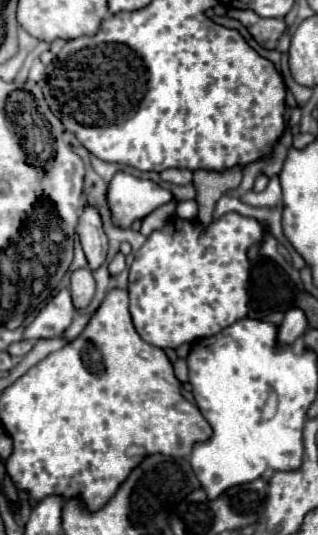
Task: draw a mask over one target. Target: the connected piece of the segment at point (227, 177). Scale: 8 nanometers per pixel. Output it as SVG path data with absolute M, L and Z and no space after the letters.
M233 167L223 173L215 171L195 171L193 173L193 185L197 189L197 203L199 203L199 213L197 221L207 227L213 221L213 207L221 195L227 191L239 187L241 183L241 169Z

